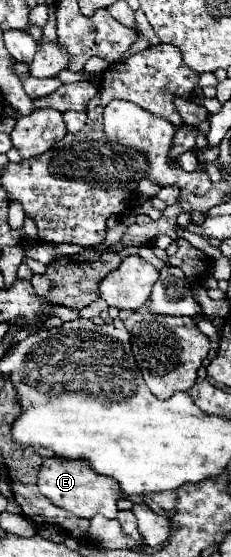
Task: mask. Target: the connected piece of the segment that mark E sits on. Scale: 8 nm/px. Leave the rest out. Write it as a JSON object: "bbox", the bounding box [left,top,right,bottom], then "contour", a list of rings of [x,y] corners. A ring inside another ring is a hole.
{"bbox":[38,458,120,518],"contour":[[[46,458],[38,472],[38,490],[58,508],[68,510],[78,518],[94,518],[102,514],[106,518],[116,518],[116,502],[120,498],[120,486],[112,478],[102,478],[86,466],[86,462],[58,462],[56,458]]]}

